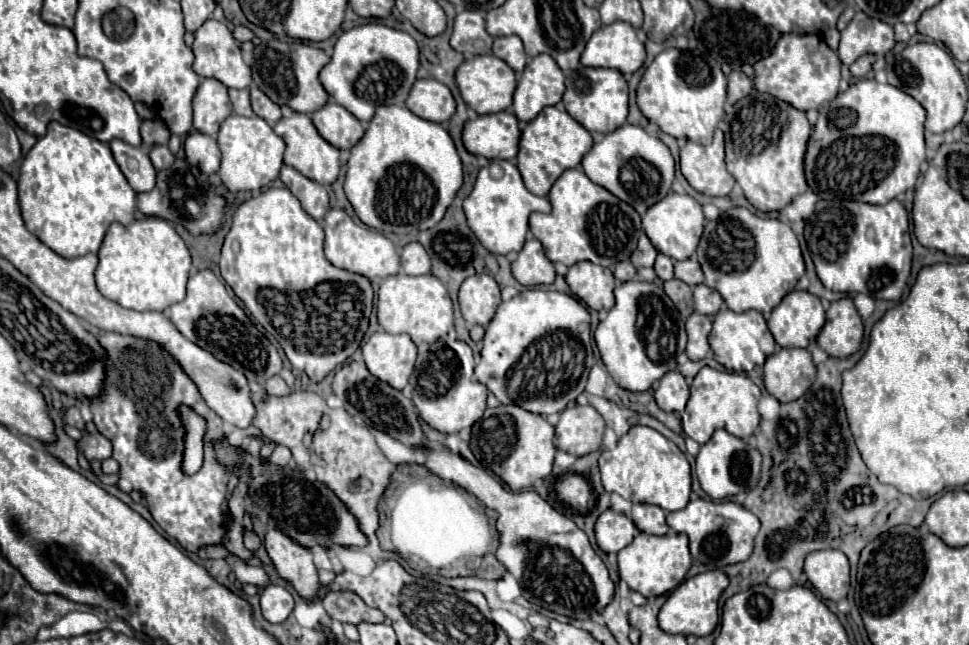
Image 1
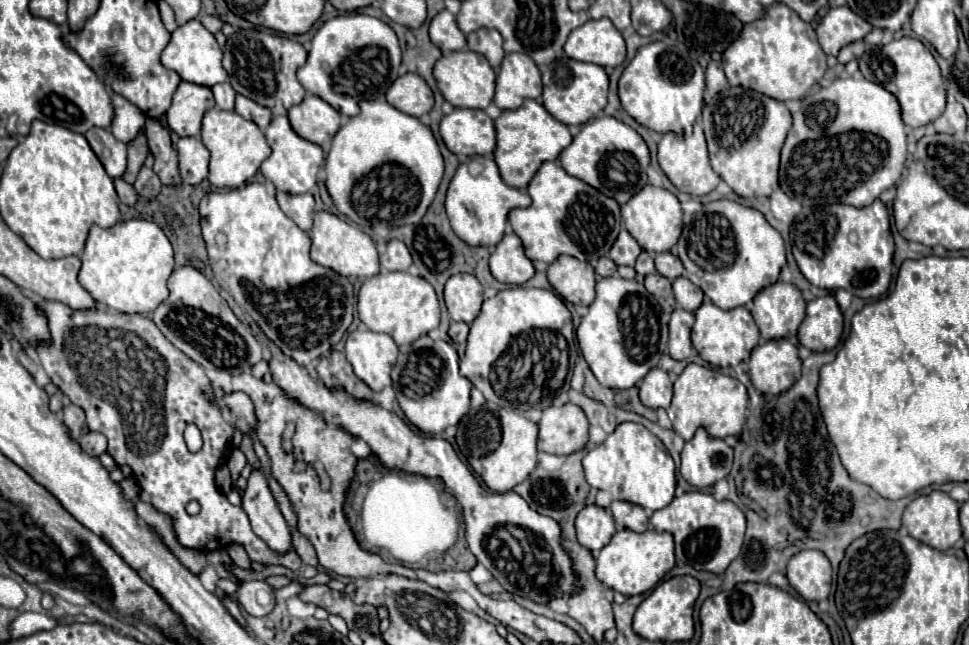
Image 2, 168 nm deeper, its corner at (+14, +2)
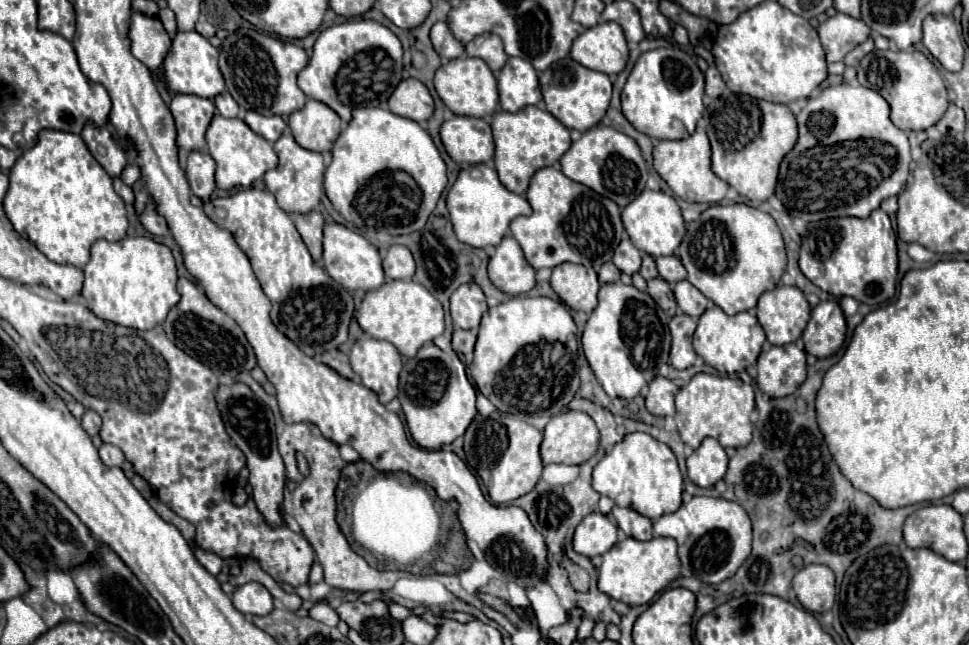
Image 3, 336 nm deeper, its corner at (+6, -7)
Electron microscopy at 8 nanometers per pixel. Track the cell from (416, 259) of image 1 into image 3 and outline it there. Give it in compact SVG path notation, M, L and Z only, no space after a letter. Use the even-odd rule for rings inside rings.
M392 245L382 261L382 267L388 279L412 279L416 271L414 257L404 245Z

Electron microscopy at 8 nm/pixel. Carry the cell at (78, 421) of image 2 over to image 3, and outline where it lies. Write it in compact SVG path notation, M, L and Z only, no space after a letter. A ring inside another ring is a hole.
M88 409L88 411L84 413L84 417L82 417L82 427L84 427L84 431L86 431L90 437L94 437L94 435L98 435L100 425L102 425L100 415L98 415L96 411Z

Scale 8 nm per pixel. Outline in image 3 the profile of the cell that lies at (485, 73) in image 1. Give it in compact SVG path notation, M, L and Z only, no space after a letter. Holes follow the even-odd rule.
M456 57L448 63L444 63L436 75L434 75L434 87L440 95L442 103L456 115L468 115L468 117L486 117L492 115L498 107L498 89L496 89L496 77L488 69L484 61L478 57Z

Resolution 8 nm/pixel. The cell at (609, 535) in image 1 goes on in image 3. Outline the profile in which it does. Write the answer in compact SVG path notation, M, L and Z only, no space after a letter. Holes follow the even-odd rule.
M590 513L576 527L572 547L576 549L576 553L592 559L612 549L616 539L618 539L618 527L612 523L612 519L602 513Z

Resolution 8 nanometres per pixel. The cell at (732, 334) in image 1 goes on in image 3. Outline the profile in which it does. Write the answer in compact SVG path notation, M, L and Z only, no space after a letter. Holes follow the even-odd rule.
M712 307L712 309L706 309L698 319L698 327L694 333L694 351L720 373L734 375L734 373L742 373L748 365L756 363L764 341L766 341L766 335L756 315L742 311L730 317L720 307Z

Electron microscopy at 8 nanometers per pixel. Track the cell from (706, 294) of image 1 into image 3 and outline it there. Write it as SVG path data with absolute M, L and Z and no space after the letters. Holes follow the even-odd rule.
M678 281L674 285L674 295L676 295L678 307L694 319L698 319L708 307L708 299L688 281Z

